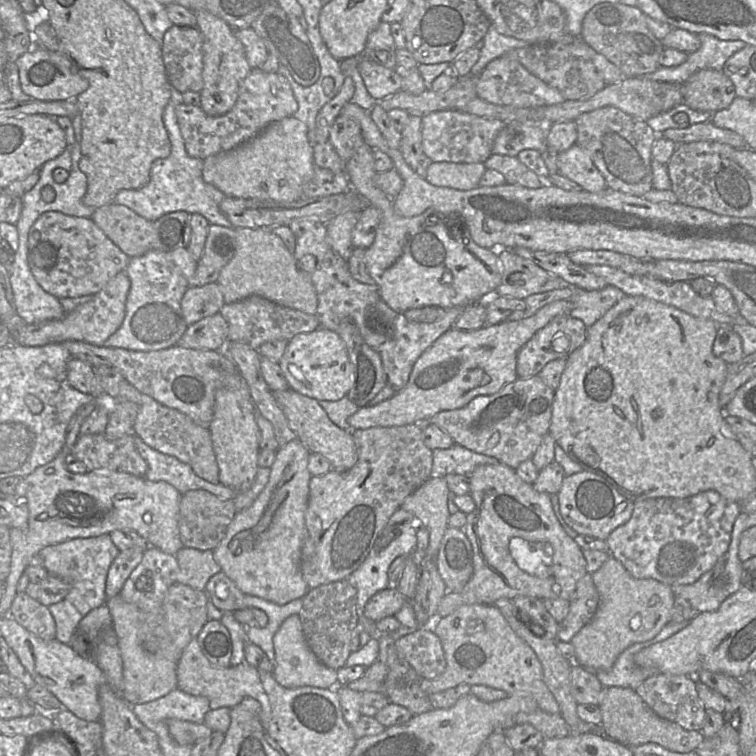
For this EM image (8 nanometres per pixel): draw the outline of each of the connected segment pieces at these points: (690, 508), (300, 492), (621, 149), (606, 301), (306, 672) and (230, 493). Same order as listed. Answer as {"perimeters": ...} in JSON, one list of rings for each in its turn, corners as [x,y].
{"perimeters":[[[[713,490],[688,498],[648,498],[634,501],[629,520],[606,539],[608,552],[637,579],[652,578],[667,585],[687,585],[710,570],[728,549],[740,504]]],[[[298,438],[276,450],[276,458],[271,466],[267,484],[251,506],[236,513],[228,525],[224,538],[213,551],[221,570],[244,594],[285,605],[295,599],[303,598],[308,593],[309,587],[301,570],[301,555],[307,536],[305,514],[308,507],[309,483],[312,478],[308,470],[310,453]]],[[[613,106],[581,114],[574,120],[577,144],[591,157],[603,175],[606,188],[642,197],[653,188],[651,150],[657,134],[646,121],[638,120]]],[[[613,285],[594,291],[573,288],[573,295],[569,299],[572,304],[569,315],[582,320],[588,328],[625,296],[622,290]]],[[[298,614],[289,616],[273,637],[276,665],[273,675],[276,681],[285,688],[313,686],[334,688],[337,684],[337,670],[321,663],[306,643],[301,620]]],[[[135,435],[134,442],[138,452],[148,464],[145,479],[168,482],[181,494],[202,489],[222,500],[233,500],[236,497],[237,493],[232,488],[221,483],[213,484],[200,478],[190,465],[151,448],[137,435]]]]}

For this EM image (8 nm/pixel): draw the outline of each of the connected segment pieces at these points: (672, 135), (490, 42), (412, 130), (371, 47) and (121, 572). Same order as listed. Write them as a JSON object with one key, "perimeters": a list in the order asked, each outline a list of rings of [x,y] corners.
{"perimeters":[[[[710,120],[696,123],[686,128],[667,129],[660,134],[661,137],[668,138],[677,144],[716,141],[732,146],[733,148],[747,148],[743,137],[729,129],[720,128]]],[[[493,26],[489,27],[481,42],[479,59],[467,76],[479,76],[485,66],[493,59],[503,56],[510,50],[529,45],[526,41],[498,33]]],[[[410,115],[401,133],[400,150],[406,163],[422,178],[425,178],[431,159],[422,147],[421,117]]],[[[381,21],[367,37],[364,56],[386,68],[395,69],[396,49],[391,24]]],[[[133,547],[120,551],[113,560],[106,579],[106,599],[118,595],[131,572],[141,562],[144,547]]]]}

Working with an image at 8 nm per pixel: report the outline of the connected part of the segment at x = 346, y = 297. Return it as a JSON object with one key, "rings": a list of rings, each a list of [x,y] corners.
{"rings":[[[302,217],[293,220],[289,227],[296,237],[296,245],[292,253],[297,260],[298,267],[310,275],[316,290],[318,305],[315,314],[319,320],[322,315],[334,314],[338,319],[348,319],[353,322],[365,343],[380,355],[383,369],[387,375],[387,384],[392,386],[395,392],[401,390],[408,382],[409,375],[417,359],[435,340],[452,328],[453,323],[464,312],[466,307],[456,306],[449,308],[441,318],[431,323],[411,322],[407,320],[404,313],[394,311],[384,302],[376,285],[363,284],[353,278],[347,261],[339,256],[331,247],[327,238],[326,224]]]}

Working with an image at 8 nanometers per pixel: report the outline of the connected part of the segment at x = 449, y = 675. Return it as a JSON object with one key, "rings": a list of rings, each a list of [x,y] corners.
{"rings":[[[462,605],[451,614],[438,617],[431,627],[441,640],[446,667],[436,678],[421,680],[423,691],[433,694],[460,684],[484,685],[503,690],[508,695],[531,695],[539,709],[551,714],[560,713],[555,697],[544,682],[538,657],[513,631],[495,605]]]}

